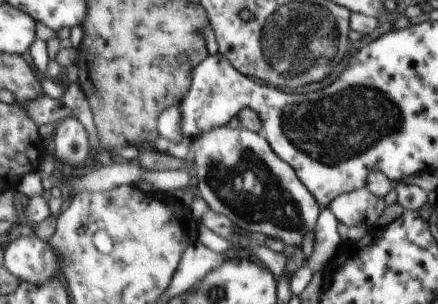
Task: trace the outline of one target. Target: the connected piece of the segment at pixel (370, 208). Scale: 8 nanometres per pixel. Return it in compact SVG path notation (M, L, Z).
M363 187L341 194L327 207L338 222L345 226L373 229L385 206L382 198L373 196Z

